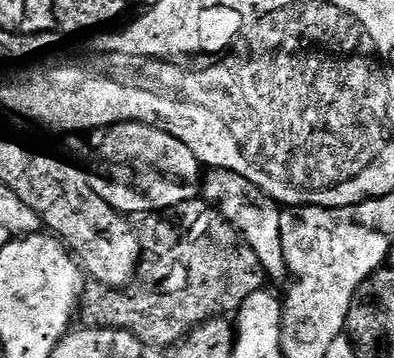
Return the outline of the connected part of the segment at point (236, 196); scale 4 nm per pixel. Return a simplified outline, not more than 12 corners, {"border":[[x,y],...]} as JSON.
{"border":[[221,168],[202,196],[258,254],[269,281],[285,279],[281,205]]}

